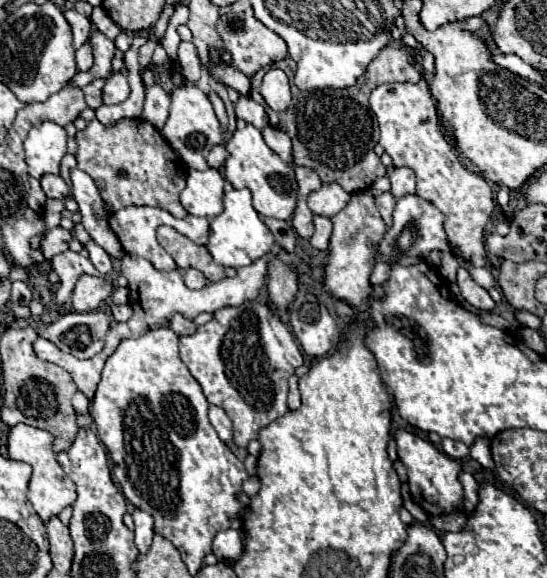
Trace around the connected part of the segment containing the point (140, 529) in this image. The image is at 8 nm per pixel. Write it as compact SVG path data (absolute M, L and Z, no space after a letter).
M134 508L132 518L134 518L134 542L136 542L138 550L142 554L146 554L152 544L152 536L154 536L154 520L150 518L150 514L146 514L144 510L138 510L138 508Z

